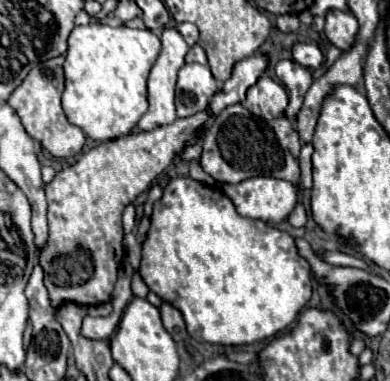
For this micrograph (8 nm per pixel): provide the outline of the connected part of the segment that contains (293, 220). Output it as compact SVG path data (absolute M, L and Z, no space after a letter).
M298 203L296 207L294 207L294 211L288 215L288 223L292 225L292 227L304 227L304 223L306 223L306 213L304 213L304 207Z

